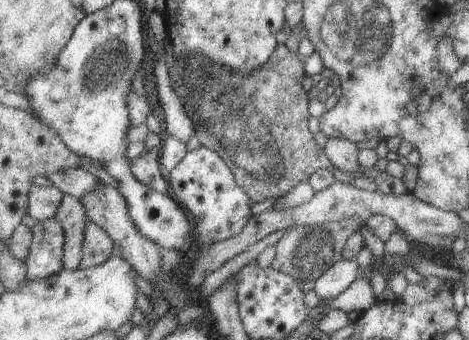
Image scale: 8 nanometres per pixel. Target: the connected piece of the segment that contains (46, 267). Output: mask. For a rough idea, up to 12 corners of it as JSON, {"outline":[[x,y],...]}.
{"outline":[[37,222],[25,260],[27,279],[64,269],[64,227]]}

